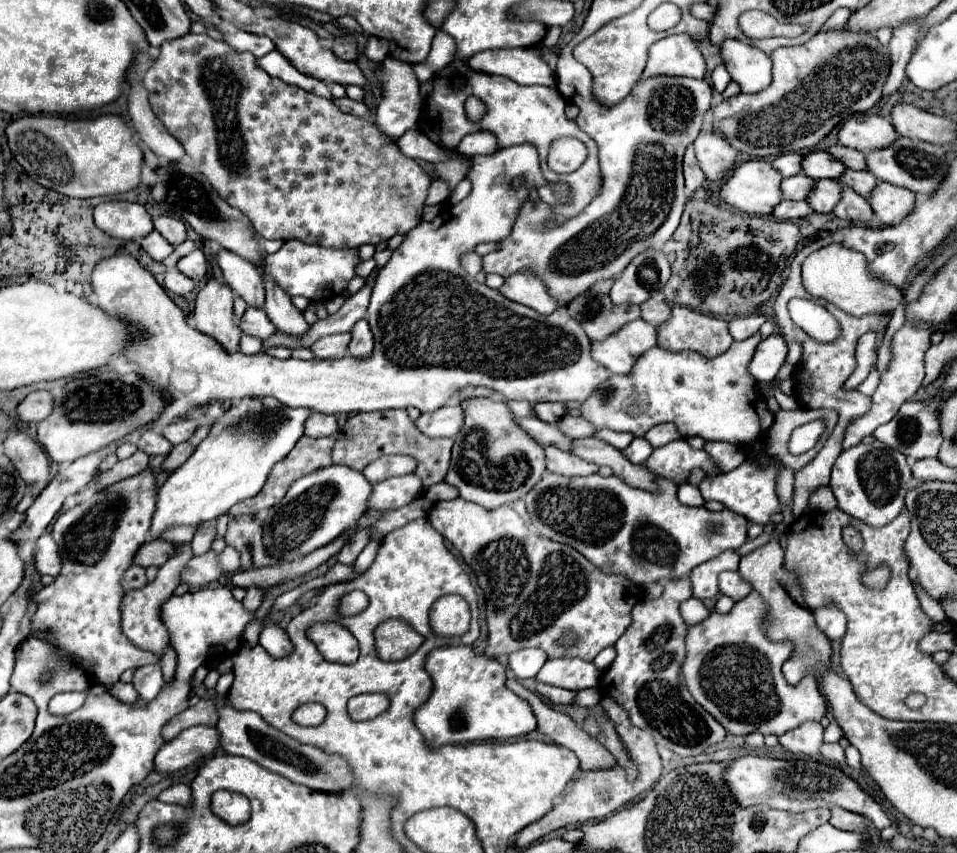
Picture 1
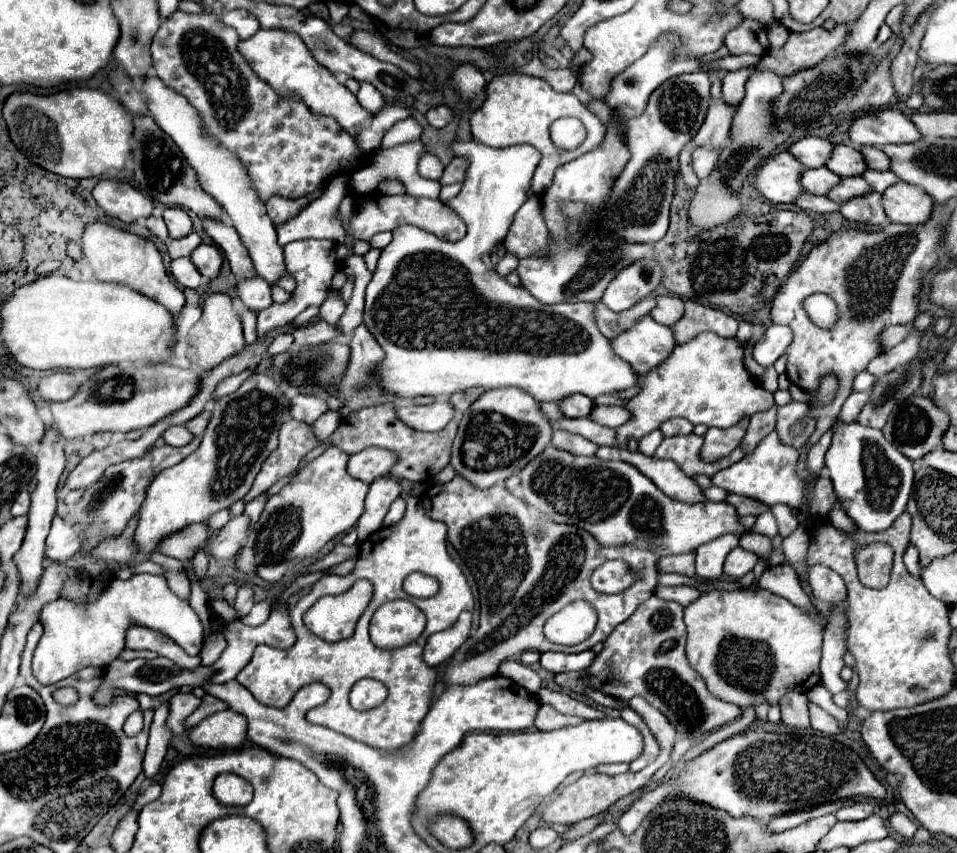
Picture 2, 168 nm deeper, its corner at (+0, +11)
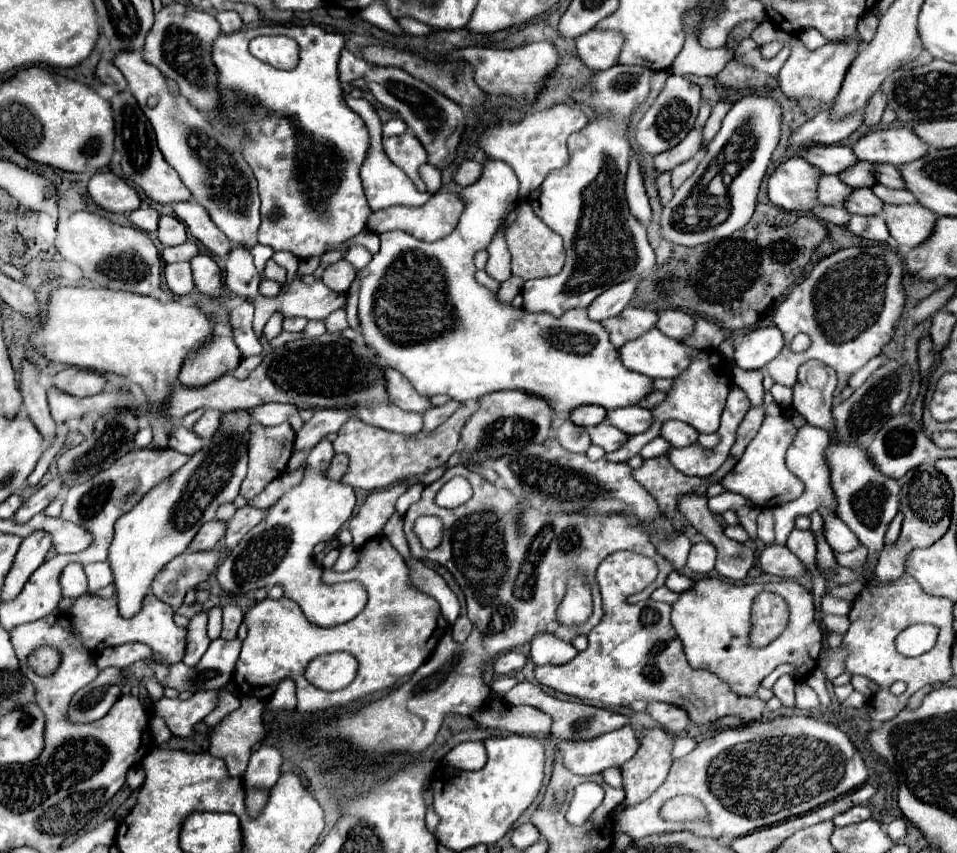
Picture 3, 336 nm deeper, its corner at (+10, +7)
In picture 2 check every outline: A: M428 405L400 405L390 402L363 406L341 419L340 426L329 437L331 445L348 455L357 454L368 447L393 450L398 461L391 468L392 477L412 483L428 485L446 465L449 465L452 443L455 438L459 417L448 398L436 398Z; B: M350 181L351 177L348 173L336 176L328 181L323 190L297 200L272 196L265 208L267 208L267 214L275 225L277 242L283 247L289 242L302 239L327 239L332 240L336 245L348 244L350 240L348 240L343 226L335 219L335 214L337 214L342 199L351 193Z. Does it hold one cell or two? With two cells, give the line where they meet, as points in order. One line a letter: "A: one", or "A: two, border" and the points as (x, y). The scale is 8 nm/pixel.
A: two, border (397, 411), (397, 415), (408, 425), (423, 431), (441, 429), (457, 416)
B: two, border (323, 190), (318, 197), (307, 203), (295, 215), (281, 223), (274, 224)

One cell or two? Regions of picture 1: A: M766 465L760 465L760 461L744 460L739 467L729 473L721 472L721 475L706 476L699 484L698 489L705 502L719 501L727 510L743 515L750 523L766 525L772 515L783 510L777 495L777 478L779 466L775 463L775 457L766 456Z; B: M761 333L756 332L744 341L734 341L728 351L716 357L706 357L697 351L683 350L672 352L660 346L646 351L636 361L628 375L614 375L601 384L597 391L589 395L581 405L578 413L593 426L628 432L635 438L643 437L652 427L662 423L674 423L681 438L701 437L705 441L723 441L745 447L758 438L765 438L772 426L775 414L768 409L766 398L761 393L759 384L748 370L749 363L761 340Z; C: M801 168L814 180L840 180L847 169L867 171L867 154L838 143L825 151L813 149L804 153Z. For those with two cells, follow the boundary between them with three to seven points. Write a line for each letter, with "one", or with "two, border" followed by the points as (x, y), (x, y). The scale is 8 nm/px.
A: one
B: one
C: two, border (826, 152), (833, 154), (847, 168)

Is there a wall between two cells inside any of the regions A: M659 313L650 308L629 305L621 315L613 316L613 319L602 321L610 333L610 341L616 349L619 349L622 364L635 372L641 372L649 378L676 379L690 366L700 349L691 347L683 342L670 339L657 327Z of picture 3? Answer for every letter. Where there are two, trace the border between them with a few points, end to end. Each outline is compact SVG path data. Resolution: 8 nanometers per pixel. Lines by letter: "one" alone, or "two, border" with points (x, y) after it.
A: two, border (656, 327), (652, 327), (643, 334), (624, 343), (619, 349)

